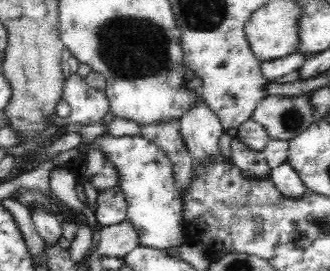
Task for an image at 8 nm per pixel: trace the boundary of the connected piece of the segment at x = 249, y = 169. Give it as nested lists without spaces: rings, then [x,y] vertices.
[[[236,136],[231,140],[232,162],[240,170],[241,175],[249,176],[249,179],[265,179],[271,169],[262,152],[250,150]]]

